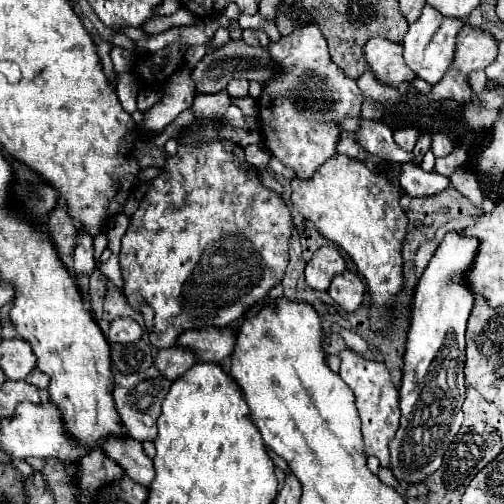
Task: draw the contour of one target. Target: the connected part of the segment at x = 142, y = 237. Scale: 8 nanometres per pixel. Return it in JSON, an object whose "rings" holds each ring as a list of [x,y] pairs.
{"rings":[[[214,139],[214,141],[210,141],[210,143],[202,143],[202,145],[198,145],[198,147],[194,147],[192,143],[178,143],[178,151],[176,151],[176,155],[166,155],[166,163],[164,163],[164,171],[162,171],[162,175],[158,175],[150,185],[148,185],[148,191],[146,191],[146,195],[144,195],[144,199],[142,199],[142,203],[140,203],[140,209],[132,215],[132,219],[130,219],[130,227],[128,227],[128,231],[124,233],[124,237],[122,237],[122,249],[120,249],[120,269],[122,269],[122,277],[124,277],[124,293],[126,293],[126,297],[128,297],[128,303],[134,307],[134,309],[140,309],[140,305],[142,305],[142,301],[146,301],[152,309],[154,309],[154,313],[156,313],[156,317],[154,317],[154,333],[150,333],[150,343],[156,347],[156,349],[164,349],[164,347],[174,347],[176,345],[176,341],[178,341],[178,335],[182,335],[182,331],[188,331],[188,329],[200,329],[200,327],[204,327],[204,325],[214,325],[214,327],[228,327],[228,325],[232,325],[238,317],[242,317],[258,299],[264,299],[266,295],[268,295],[268,291],[274,287],[274,285],[278,285],[280,281],[282,281],[282,277],[284,277],[284,271],[286,271],[286,265],[288,265],[288,241],[290,241],[290,235],[292,235],[292,229],[294,229],[294,223],[292,223],[292,215],[290,215],[290,209],[286,207],[286,203],[282,201],[282,199],[278,199],[278,195],[274,193],[274,191],[270,191],[270,189],[266,189],[262,183],[260,183],[260,179],[258,179],[258,173],[256,173],[256,167],[254,167],[254,171],[250,171],[252,167],[250,167],[250,163],[244,159],[244,149],[238,145],[238,143],[234,143],[234,141],[226,141],[226,139]]]}

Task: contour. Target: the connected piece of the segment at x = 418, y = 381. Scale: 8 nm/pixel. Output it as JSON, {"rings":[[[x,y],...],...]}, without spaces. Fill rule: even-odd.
{"rings":[[[456,231],[448,233],[422,277],[418,279],[412,319],[404,351],[404,373],[400,381],[400,427],[390,441],[390,469],[398,481],[420,483],[440,465],[444,451],[462,427],[462,403],[466,397],[464,385],[464,331],[474,295],[466,287],[464,275],[470,269],[478,249],[476,239],[466,239]]]}

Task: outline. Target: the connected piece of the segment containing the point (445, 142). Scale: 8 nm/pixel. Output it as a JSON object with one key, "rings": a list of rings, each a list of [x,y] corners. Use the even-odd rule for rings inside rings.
{"rings":[[[444,133],[432,135],[432,153],[436,157],[446,157],[452,149],[454,149],[454,145],[452,145],[452,139],[448,135],[444,135]]]}

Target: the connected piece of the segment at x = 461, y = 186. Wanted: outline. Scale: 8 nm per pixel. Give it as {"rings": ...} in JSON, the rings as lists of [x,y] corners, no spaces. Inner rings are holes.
{"rings":[[[458,169],[450,176],[450,181],[473,205],[481,208],[484,195],[475,175],[471,171]]]}

